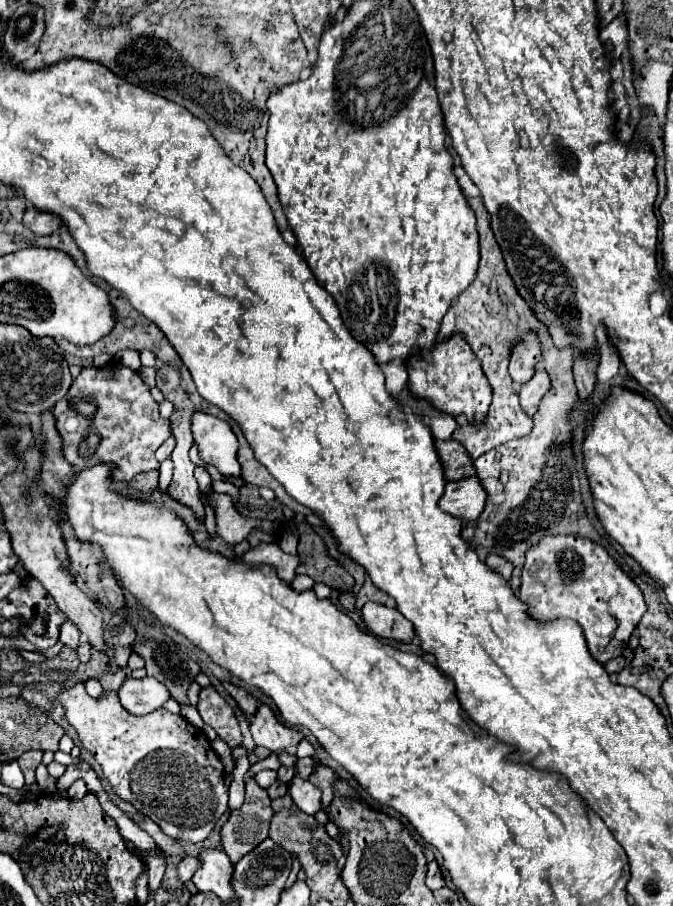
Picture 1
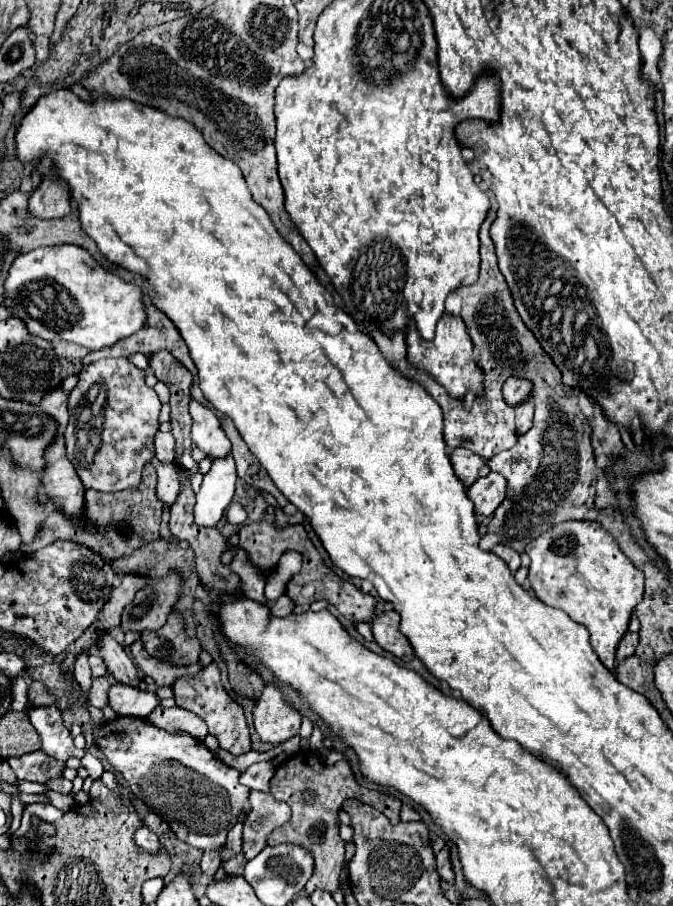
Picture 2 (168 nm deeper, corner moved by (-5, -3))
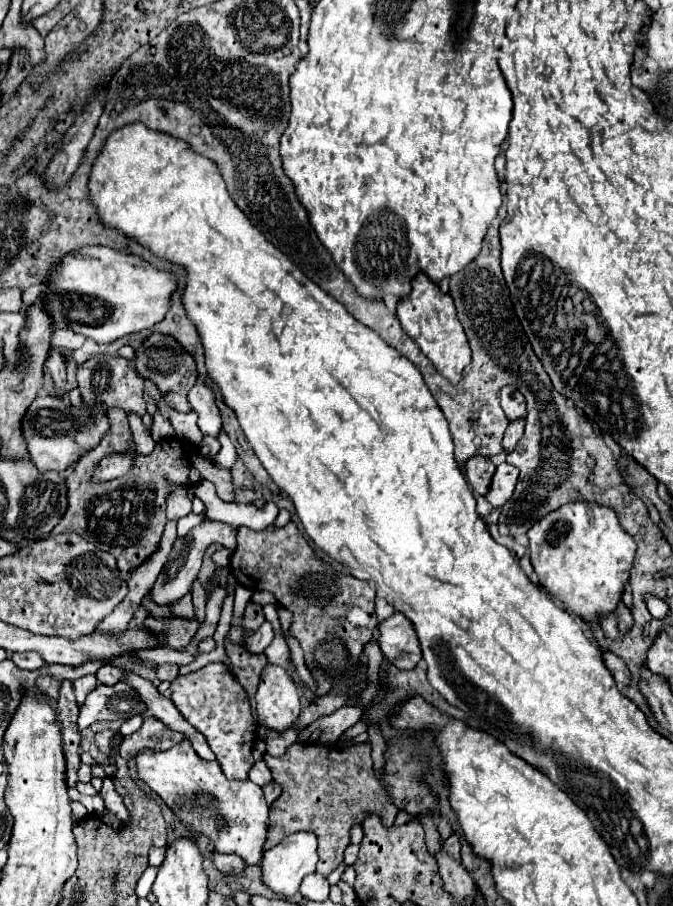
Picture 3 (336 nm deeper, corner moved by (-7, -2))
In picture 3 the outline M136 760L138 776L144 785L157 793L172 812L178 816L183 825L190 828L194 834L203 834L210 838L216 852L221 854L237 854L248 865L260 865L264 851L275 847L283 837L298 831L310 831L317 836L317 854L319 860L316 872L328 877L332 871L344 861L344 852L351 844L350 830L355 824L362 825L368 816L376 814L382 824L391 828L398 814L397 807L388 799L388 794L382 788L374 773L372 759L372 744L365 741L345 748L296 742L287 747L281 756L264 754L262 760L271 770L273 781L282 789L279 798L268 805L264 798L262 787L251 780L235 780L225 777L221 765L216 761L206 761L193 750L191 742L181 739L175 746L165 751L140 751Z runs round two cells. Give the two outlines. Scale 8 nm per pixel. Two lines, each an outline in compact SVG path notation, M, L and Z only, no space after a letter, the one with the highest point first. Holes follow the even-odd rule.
M181 739L169 750L140 751L137 756L134 756L134 759L143 786L147 785L151 791L157 793L178 816L183 825L189 827L194 834L208 836L213 842L216 852L237 854L248 865L260 865L269 831L269 805L264 798L262 787L257 786L251 780L228 779L219 763L200 758L187 739Z
M365 741L345 748L327 746L322 744L311 744L296 742L287 747L281 756L264 754L263 762L271 770L273 781L280 784L282 789L279 798L269 805L269 831L267 840L264 843L264 851L275 847L283 837L298 831L310 831L317 836L317 854L319 860L316 865L316 872L323 877L328 877L332 871L344 861L344 852L351 844L350 830L355 824L362 825L368 816L376 814L382 824L391 828L394 825L395 817L398 814L397 807L388 799L388 794L382 788L382 783L377 780L374 773L374 760L372 759L372 744Z

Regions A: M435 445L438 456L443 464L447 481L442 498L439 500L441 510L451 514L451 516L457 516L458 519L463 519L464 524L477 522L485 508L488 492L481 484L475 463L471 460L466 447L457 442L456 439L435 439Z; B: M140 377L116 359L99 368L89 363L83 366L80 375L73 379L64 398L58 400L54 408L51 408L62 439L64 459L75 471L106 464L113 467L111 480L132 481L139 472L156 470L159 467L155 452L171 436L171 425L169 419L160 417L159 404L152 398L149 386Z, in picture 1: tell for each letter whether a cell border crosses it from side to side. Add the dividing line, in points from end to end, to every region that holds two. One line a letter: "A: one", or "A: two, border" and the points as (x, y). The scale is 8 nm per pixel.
A: two, border (476, 475), (461, 479), (447, 481)
B: one

